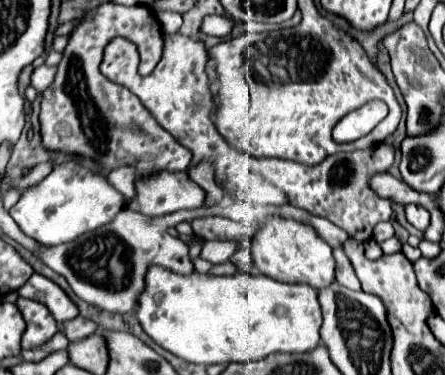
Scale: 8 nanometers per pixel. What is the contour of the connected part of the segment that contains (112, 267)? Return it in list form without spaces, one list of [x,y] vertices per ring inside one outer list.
[[[220,202],[217,205],[193,210],[178,210],[168,216],[144,216],[124,208],[114,222],[78,236],[74,242],[60,246],[42,246],[40,260],[54,272],[62,274],[70,288],[88,304],[98,306],[108,312],[132,312],[136,308],[136,298],[144,288],[144,276],[150,264],[160,264],[176,274],[190,274],[194,270],[188,258],[188,246],[168,234],[170,226],[178,222],[190,222],[192,218],[224,213]]]

